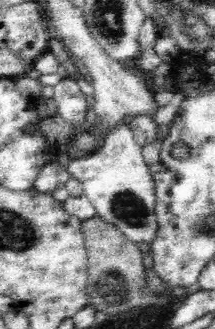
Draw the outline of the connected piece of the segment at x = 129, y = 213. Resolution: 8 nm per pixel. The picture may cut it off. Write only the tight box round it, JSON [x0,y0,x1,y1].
[66,122,158,244]

